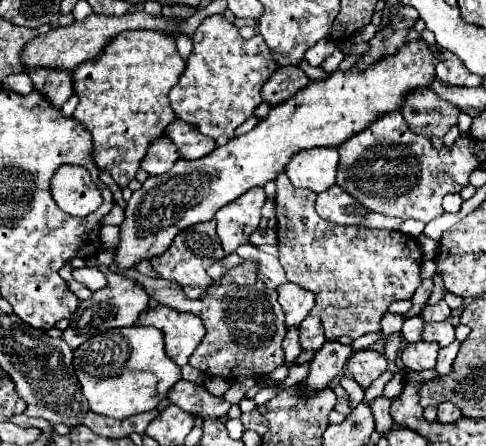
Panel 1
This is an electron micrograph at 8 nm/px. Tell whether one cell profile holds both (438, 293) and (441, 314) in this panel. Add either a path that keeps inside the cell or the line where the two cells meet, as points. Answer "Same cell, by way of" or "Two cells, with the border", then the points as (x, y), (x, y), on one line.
Two cells, with the border (425, 306), (436, 305), (437, 303), (439, 303), (439, 301), (443, 300)

